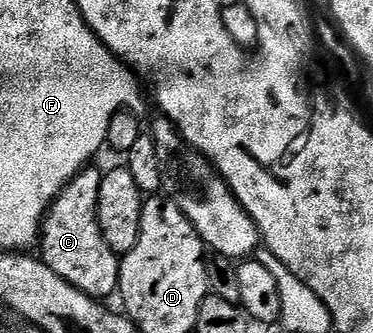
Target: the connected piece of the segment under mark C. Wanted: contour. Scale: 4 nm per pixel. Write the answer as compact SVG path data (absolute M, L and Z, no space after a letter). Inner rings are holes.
M86 167L81 174L54 199L49 212L43 218L39 234L39 256L55 275L59 275L71 287L83 291L88 297L109 299L118 292L121 283L121 262L118 254L107 247L97 218L99 187L102 170Z

